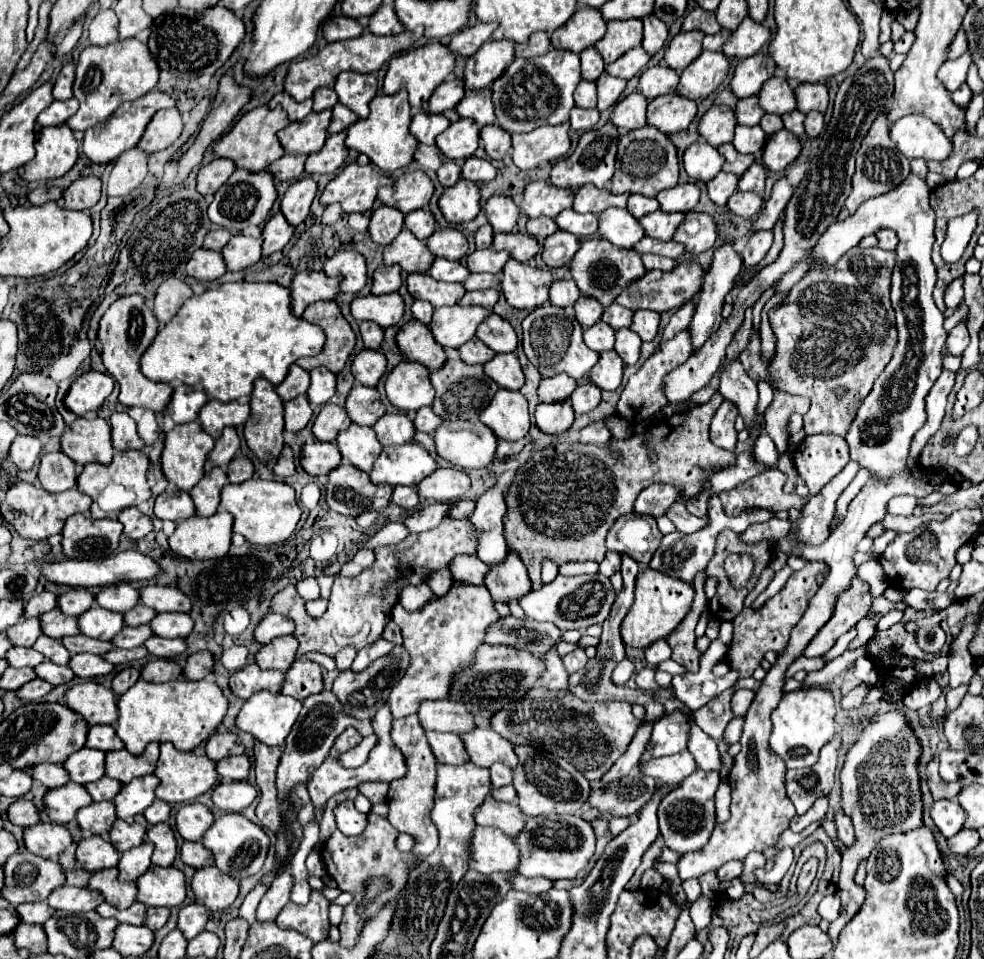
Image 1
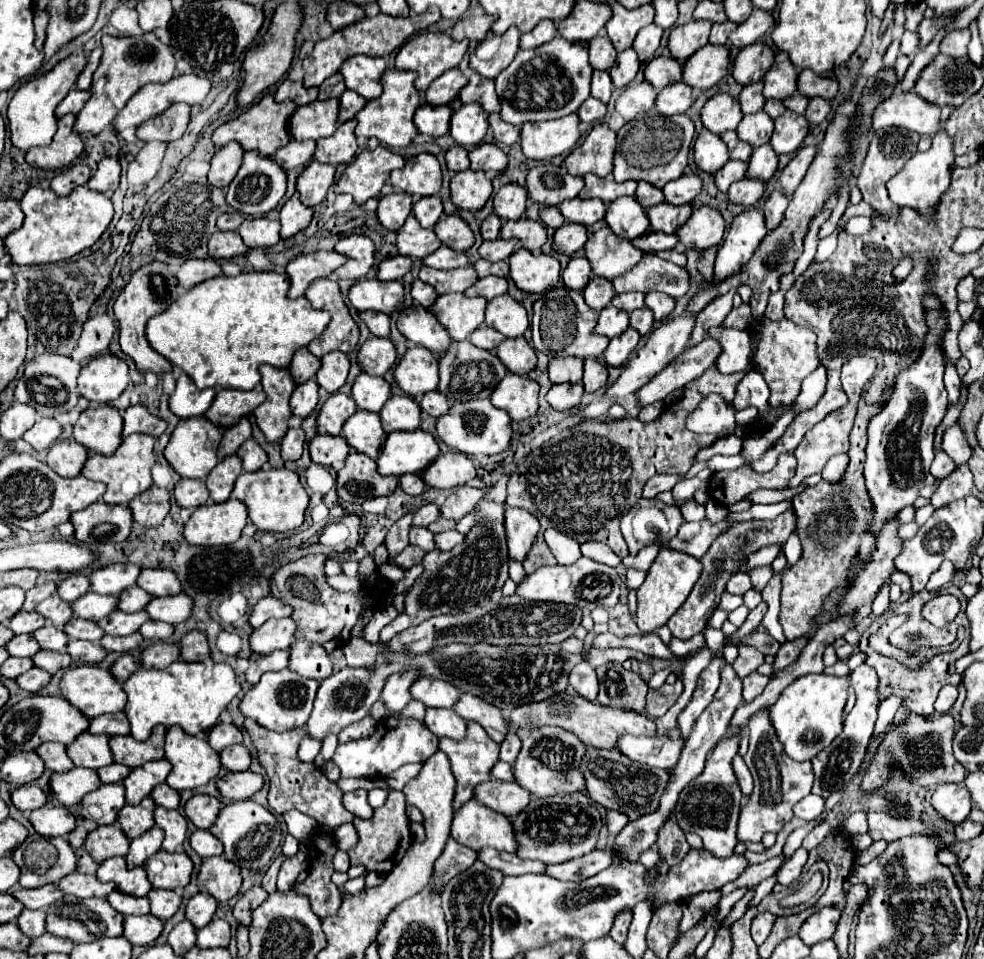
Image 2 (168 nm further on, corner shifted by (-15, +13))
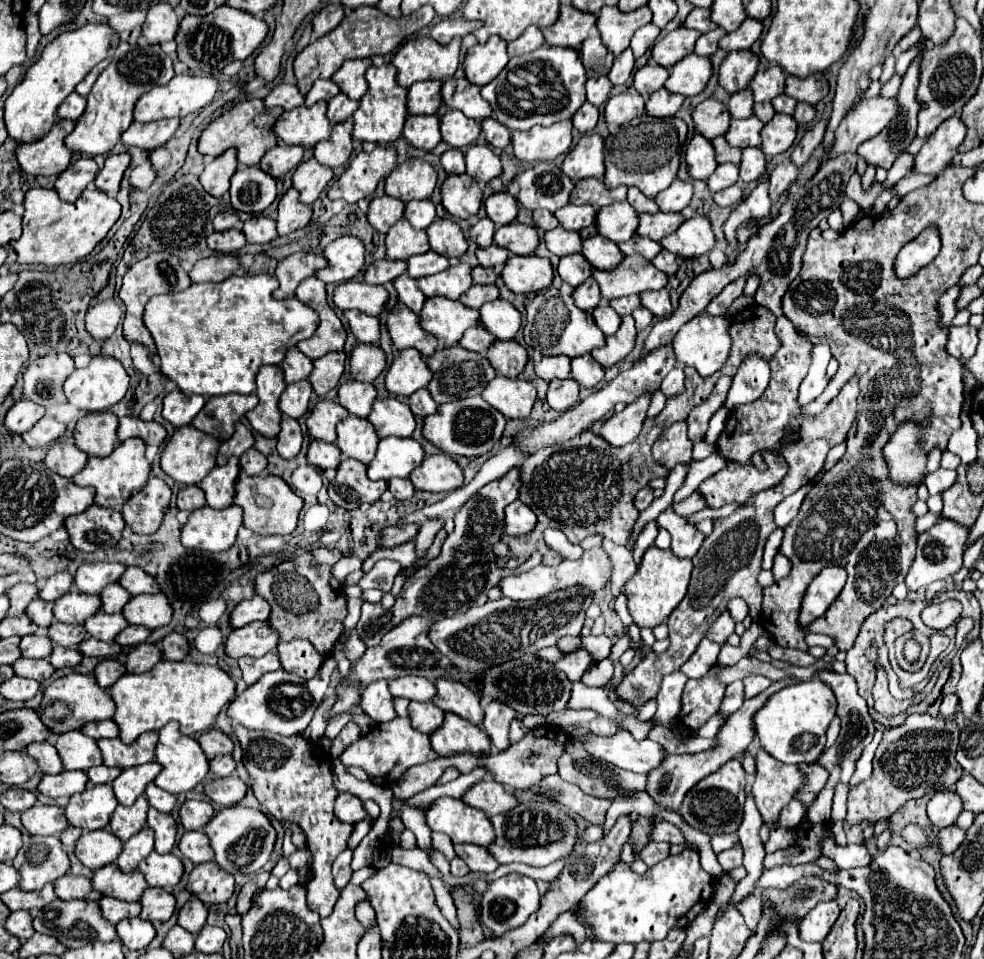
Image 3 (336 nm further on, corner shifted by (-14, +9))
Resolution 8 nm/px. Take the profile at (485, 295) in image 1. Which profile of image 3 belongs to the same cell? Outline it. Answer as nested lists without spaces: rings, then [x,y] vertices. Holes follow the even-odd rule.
[[[474,284],[470,286],[470,290],[466,290],[466,294],[462,294],[460,302],[468,308],[474,308],[478,310],[482,304],[486,302],[492,302],[498,298],[498,288],[494,284],[488,284],[488,286],[480,286],[480,284]]]

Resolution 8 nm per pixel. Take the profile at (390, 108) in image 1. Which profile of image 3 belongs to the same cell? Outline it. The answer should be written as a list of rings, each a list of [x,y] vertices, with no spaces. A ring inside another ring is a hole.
[[[382,64],[382,66],[370,66],[366,70],[366,80],[368,80],[368,90],[366,94],[358,100],[358,110],[354,112],[354,132],[352,136],[356,140],[368,140],[374,144],[392,144],[400,134],[402,126],[406,120],[406,88],[398,86],[396,82],[396,70],[392,64]]]

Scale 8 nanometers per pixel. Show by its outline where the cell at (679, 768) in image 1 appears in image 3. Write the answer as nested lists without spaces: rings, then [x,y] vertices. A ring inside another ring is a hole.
[[[590,732],[588,740],[584,742],[584,748],[594,758],[602,758],[604,762],[610,762],[618,768],[644,774],[654,770],[664,760],[664,750],[658,742],[638,742],[632,738],[632,734],[626,732],[616,732],[610,738],[596,736]]]

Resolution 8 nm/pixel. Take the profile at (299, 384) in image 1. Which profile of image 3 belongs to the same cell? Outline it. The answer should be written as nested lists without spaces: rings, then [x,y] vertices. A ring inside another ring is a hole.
[[[290,348],[282,362],[282,370],[286,376],[286,384],[294,384],[308,378],[308,374],[312,372],[312,360],[306,358],[298,348]]]

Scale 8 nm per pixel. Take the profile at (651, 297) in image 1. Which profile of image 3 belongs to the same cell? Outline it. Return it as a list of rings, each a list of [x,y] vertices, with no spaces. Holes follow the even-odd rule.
[[[626,256],[614,270],[608,272],[592,268],[592,278],[598,282],[600,294],[606,300],[668,286],[668,276],[642,256]]]

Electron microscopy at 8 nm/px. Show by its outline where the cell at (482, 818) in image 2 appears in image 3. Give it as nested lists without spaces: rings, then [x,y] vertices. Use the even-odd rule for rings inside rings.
[[[438,798],[428,806],[424,816],[434,832],[448,834],[454,844],[488,846],[494,840],[494,828],[488,816],[460,798]]]

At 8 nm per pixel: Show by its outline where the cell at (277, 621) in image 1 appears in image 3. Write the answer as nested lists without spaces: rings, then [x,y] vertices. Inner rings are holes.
[[[252,596],[234,606],[234,610],[230,612],[230,624],[232,628],[240,628],[254,620],[268,620],[268,616],[270,616],[270,604],[260,596]]]

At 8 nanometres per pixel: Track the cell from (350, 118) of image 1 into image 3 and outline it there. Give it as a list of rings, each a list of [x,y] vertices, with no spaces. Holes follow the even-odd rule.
[[[336,94],[332,100],[328,100],[328,112],[326,112],[326,118],[332,122],[332,124],[338,124],[342,120],[348,120],[354,110],[358,108],[358,102],[356,100],[350,100],[348,96],[344,94]]]

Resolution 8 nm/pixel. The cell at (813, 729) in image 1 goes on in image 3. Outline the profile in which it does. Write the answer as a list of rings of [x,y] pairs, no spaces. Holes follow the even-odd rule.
[[[818,678],[806,684],[792,684],[772,694],[762,710],[758,710],[752,718],[754,732],[772,758],[784,764],[810,764],[816,762],[826,744],[826,730],[836,714],[836,698],[828,686],[824,686]]]

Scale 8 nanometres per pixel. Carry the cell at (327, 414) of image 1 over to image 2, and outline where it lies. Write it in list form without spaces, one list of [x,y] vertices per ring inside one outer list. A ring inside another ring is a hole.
[[[341,392],[331,394],[327,398],[327,402],[323,404],[319,416],[317,416],[317,424],[321,430],[337,436],[343,430],[343,424],[347,418],[351,418],[357,412],[357,404],[351,396],[345,396]]]

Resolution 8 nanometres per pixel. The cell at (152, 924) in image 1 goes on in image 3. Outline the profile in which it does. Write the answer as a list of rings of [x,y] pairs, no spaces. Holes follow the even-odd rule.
[[[146,888],[140,898],[140,904],[142,904],[140,918],[148,922],[166,922],[176,908],[172,892],[164,888]]]

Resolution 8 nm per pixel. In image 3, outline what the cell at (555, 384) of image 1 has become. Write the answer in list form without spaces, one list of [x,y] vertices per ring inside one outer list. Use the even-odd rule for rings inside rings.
[[[562,354],[544,356],[540,362],[536,362],[534,370],[546,382],[552,382],[554,378],[570,378],[570,358]]]

